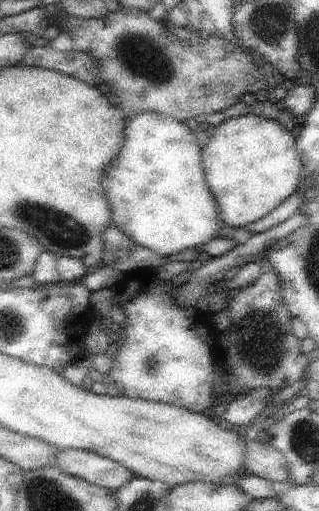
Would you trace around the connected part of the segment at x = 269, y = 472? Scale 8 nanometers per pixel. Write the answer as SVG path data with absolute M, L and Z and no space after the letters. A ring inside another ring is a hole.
M256 439L246 445L246 471L272 483L294 485L288 461L270 443L260 445Z

